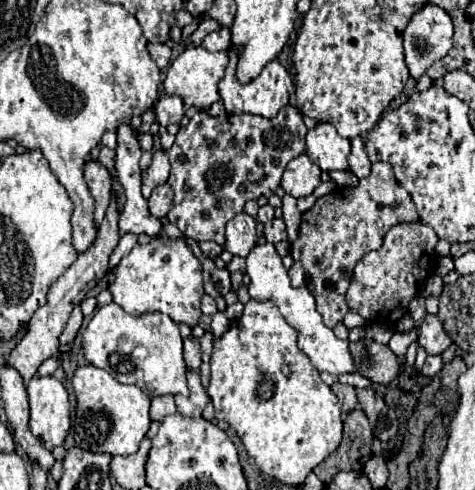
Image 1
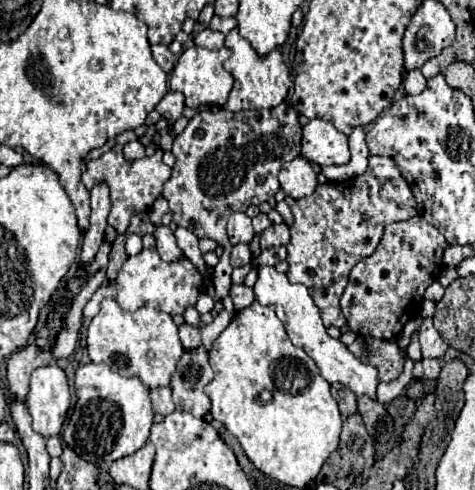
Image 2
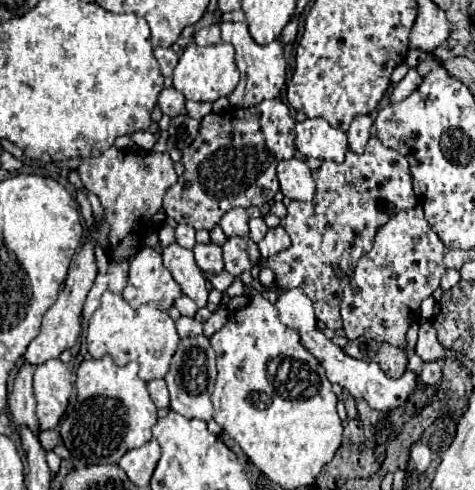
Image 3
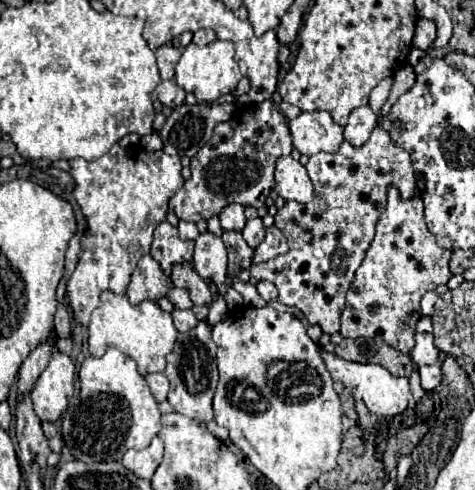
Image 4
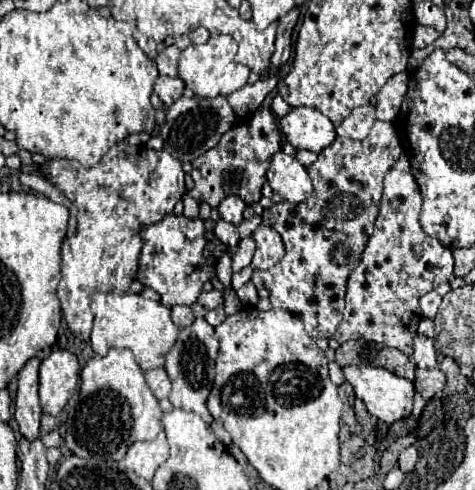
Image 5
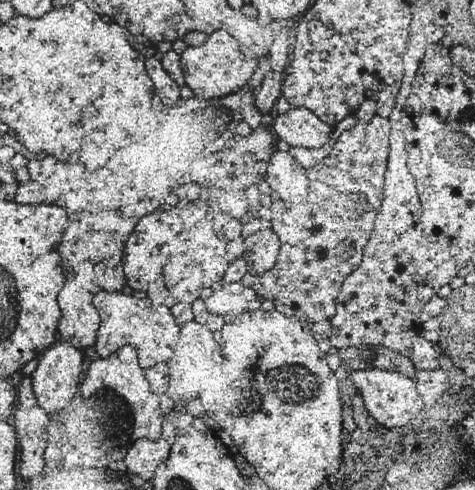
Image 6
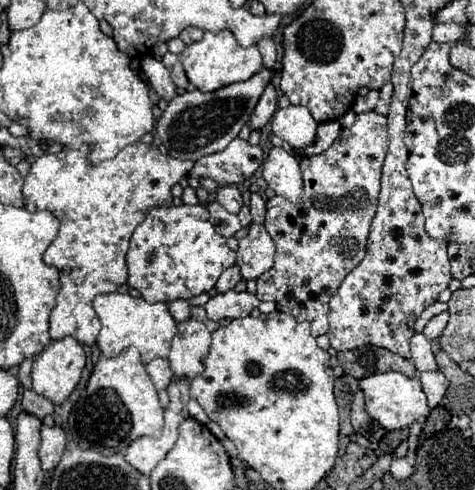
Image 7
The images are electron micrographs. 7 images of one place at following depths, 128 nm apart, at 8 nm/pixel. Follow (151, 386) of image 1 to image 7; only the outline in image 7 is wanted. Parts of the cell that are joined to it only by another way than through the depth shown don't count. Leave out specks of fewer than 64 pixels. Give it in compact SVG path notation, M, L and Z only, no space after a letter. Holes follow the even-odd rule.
M122 292L100 294L94 298L94 310L102 322L98 334L98 348L104 356L118 356L124 348L136 346L142 354L142 364L148 364L154 358L166 358L170 352L170 342L176 334L176 320L170 316L164 302L150 304L142 296L134 298Z

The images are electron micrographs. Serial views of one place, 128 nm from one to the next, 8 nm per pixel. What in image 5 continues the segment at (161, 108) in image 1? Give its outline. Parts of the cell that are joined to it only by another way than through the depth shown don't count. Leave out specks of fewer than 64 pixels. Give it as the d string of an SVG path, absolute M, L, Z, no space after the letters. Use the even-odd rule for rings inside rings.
M158 76L156 84L154 84L154 92L160 96L160 100L170 106L174 100L178 100L182 96L184 90L184 82L180 78L170 78L170 76Z

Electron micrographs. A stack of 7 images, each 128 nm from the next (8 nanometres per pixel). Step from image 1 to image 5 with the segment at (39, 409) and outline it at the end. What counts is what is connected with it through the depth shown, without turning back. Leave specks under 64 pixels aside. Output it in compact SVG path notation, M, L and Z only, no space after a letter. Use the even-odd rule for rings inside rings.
M54 350L48 358L42 360L42 402L40 408L44 414L60 414L62 408L72 398L78 384L80 364L78 358L68 350Z

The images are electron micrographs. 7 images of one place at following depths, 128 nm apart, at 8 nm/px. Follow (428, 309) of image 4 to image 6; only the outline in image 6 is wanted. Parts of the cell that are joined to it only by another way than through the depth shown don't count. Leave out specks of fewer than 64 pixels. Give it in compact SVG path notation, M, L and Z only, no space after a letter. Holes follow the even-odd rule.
M432 296L432 298L424 304L424 308L422 308L422 312L420 312L420 322L426 322L430 316L438 316L438 314L442 312L442 308L444 308L444 298Z

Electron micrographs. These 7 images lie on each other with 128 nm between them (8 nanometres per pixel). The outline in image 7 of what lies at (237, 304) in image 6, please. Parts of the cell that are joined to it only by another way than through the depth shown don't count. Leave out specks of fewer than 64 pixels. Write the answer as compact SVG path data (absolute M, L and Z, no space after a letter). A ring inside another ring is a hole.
M224 292L224 294L214 294L208 302L206 302L206 314L210 320L224 320L224 318L244 318L248 316L256 306L258 306L258 298L250 292Z

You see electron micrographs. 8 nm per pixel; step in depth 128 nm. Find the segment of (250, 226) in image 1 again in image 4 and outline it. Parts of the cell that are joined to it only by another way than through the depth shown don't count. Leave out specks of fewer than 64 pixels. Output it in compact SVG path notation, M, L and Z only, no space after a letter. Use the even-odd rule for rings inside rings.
M230 204L228 208L224 208L224 212L220 212L220 224L224 230L242 232L242 228L246 224L244 206L242 204Z

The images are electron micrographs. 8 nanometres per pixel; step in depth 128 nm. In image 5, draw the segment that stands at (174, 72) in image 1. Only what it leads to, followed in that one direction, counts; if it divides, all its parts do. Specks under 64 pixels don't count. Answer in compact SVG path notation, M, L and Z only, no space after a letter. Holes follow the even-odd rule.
M212 36L202 46L190 44L186 50L182 50L178 58L178 76L184 80L186 88L190 88L198 98L228 96L234 90L242 88L250 76L250 70L244 64L234 62L236 50L238 50L238 44L234 42L232 36Z

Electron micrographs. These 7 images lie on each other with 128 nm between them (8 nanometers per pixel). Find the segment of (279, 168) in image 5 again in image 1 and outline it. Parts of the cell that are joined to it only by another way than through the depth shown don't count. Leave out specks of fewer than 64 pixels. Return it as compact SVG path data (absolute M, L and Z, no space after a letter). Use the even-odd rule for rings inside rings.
M300 154L288 162L282 174L282 188L294 198L310 196L320 186L320 172L322 170L308 160L306 154Z

